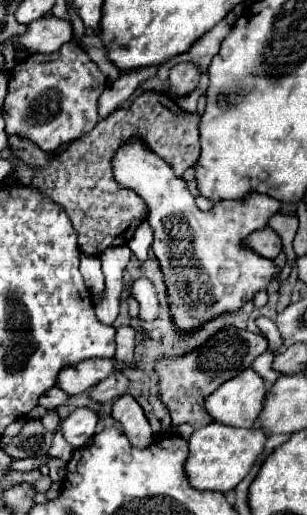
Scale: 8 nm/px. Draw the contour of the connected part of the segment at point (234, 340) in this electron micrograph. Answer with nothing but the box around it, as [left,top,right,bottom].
[155,326,267,430]

